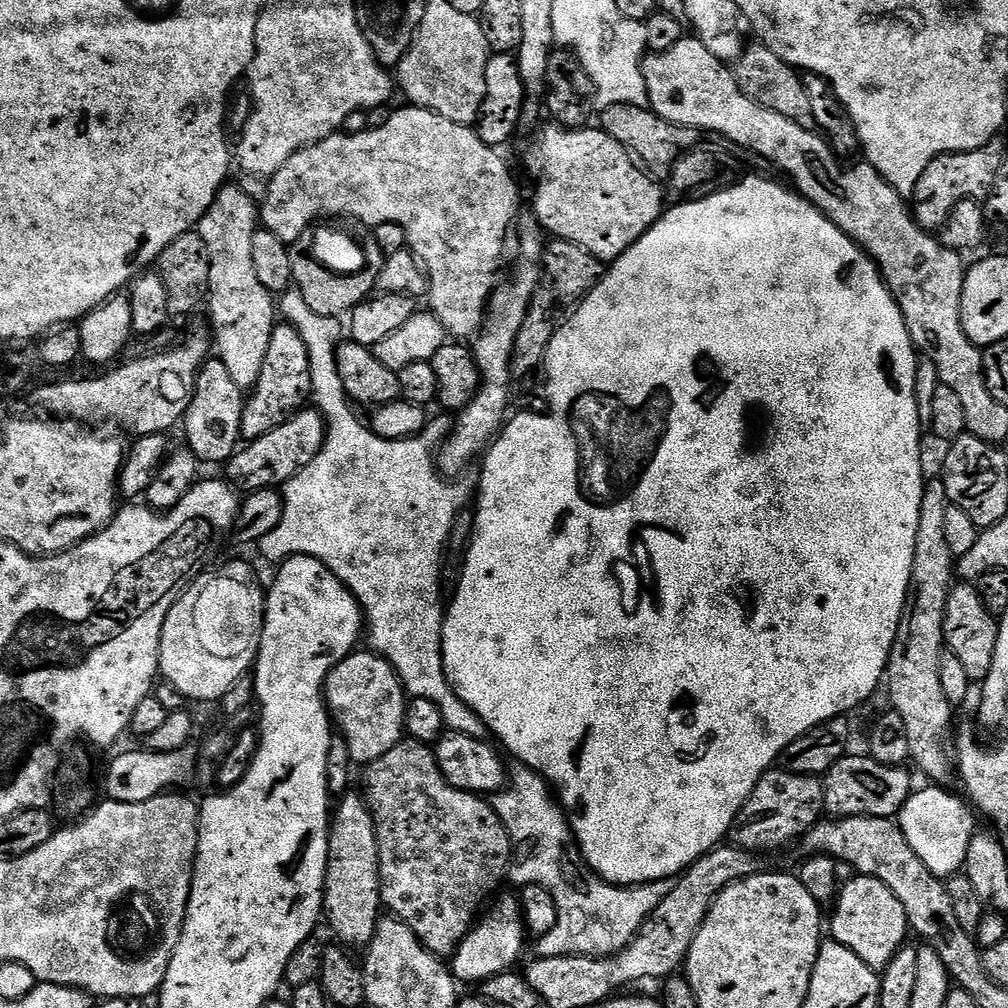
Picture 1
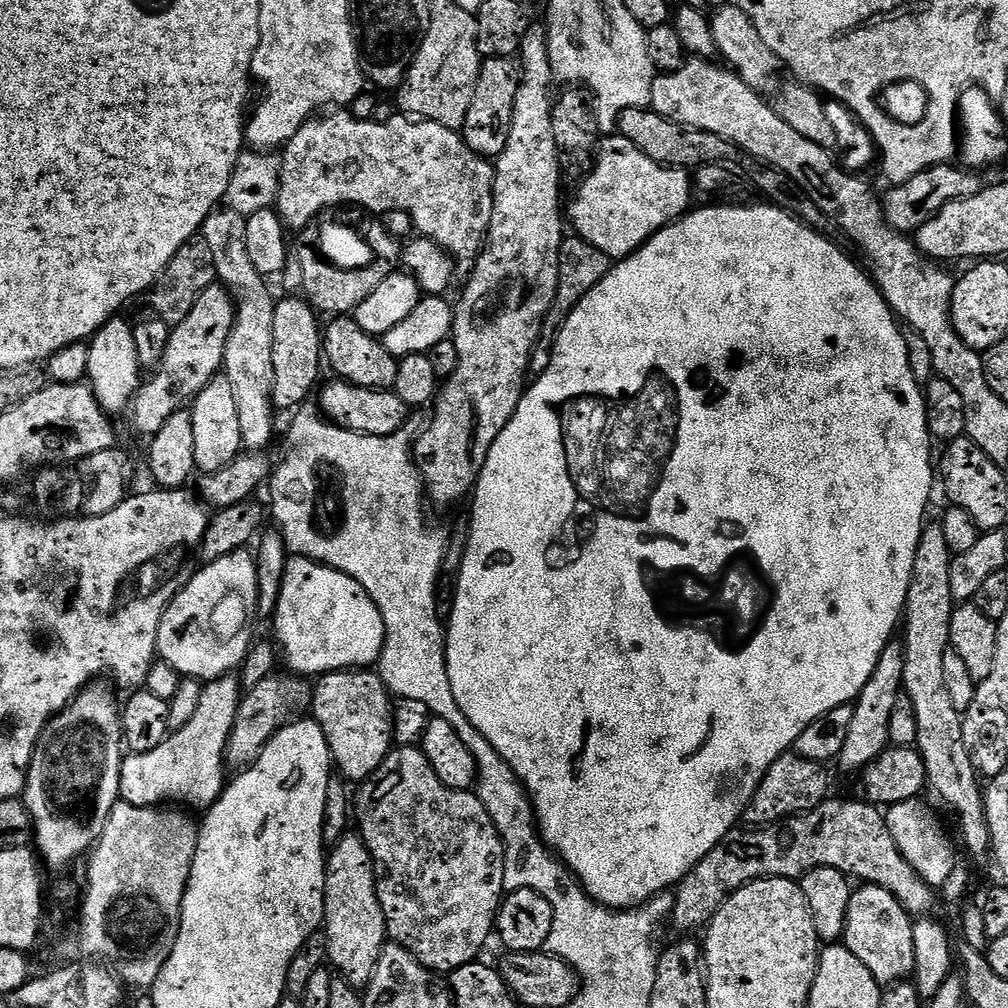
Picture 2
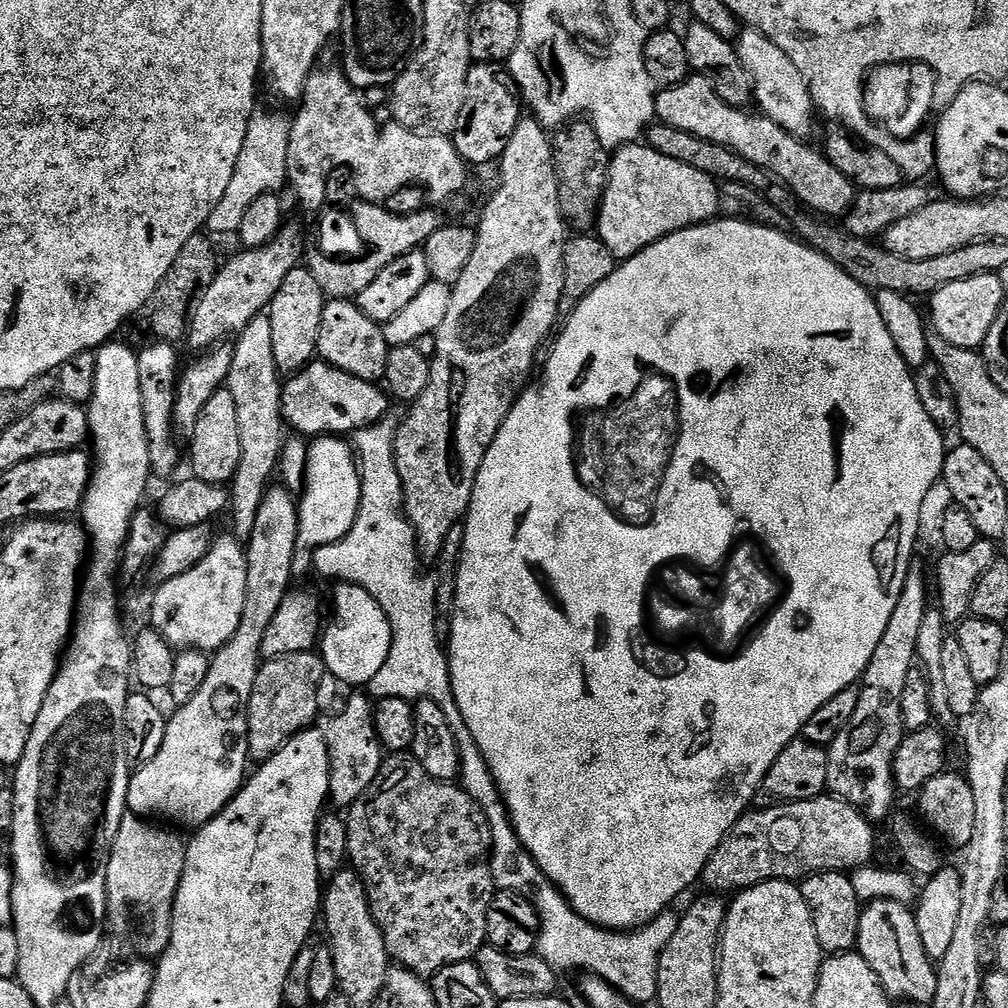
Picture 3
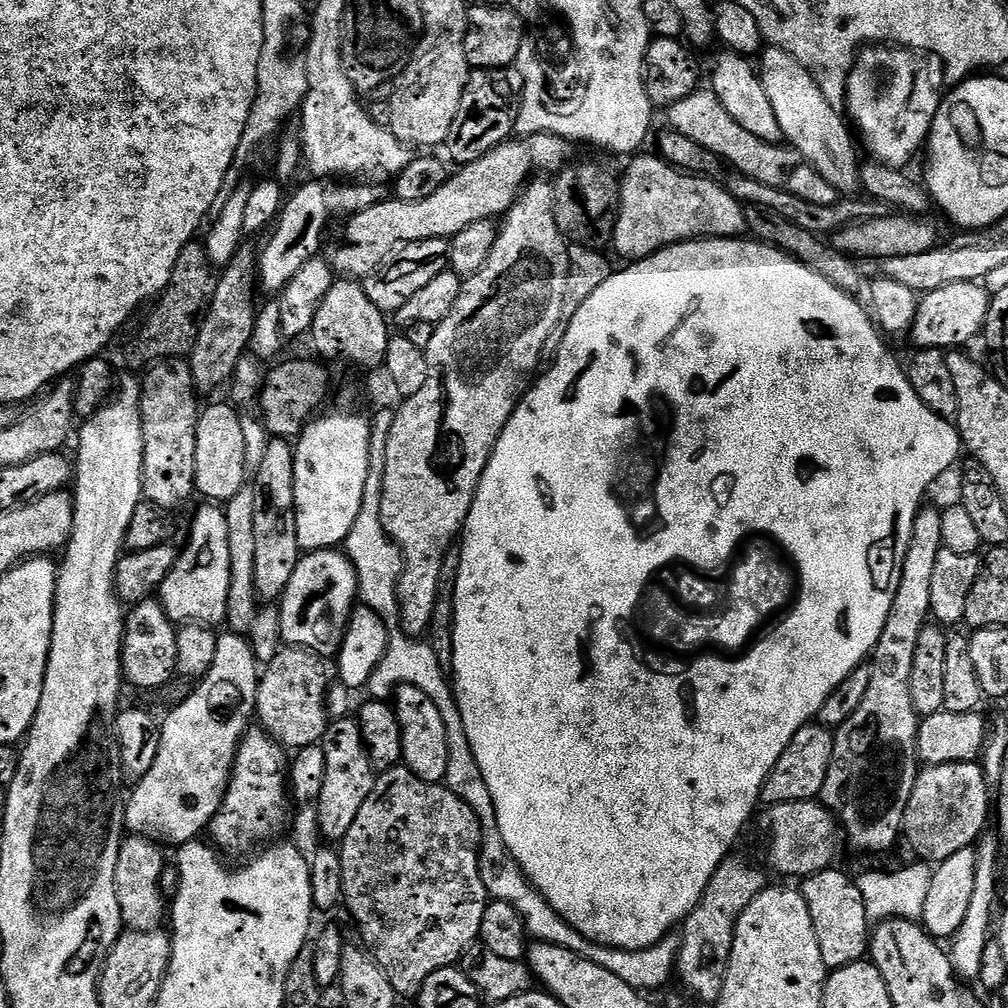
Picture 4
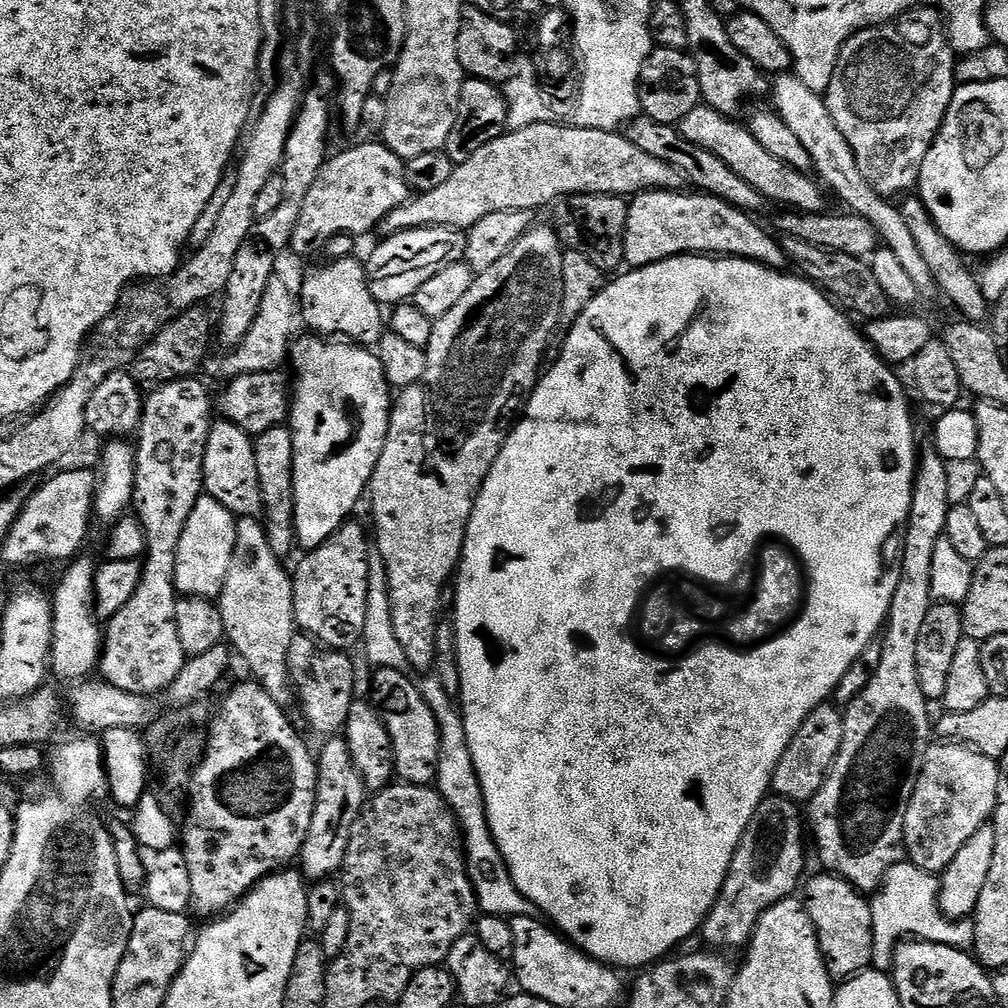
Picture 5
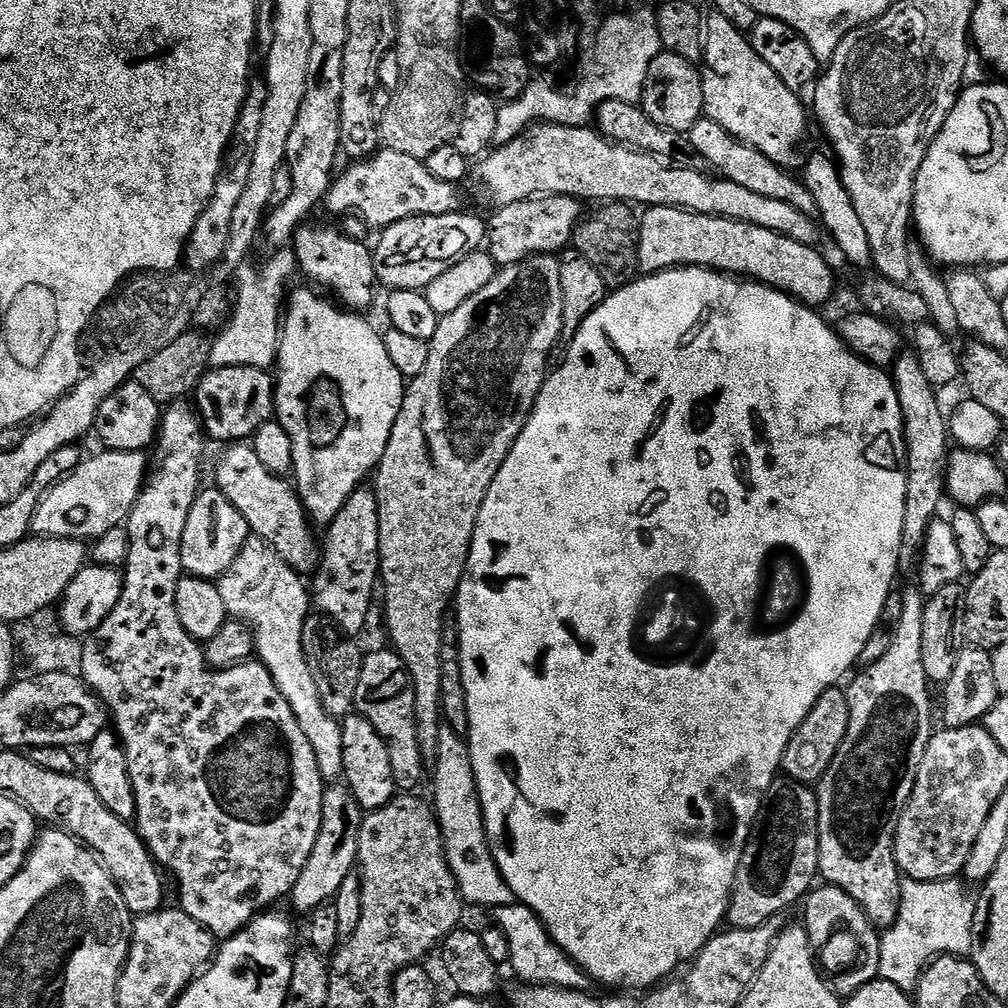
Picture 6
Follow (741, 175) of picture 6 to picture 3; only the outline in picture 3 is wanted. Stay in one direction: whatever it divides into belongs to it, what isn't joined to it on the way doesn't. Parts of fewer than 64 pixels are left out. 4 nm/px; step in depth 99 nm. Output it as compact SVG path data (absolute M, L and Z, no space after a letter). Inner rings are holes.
M695 74L672 88L662 88L656 92L656 120L659 123L686 130L686 134L694 134L710 142L725 144L746 158L746 162L758 166L787 186L813 213L824 218L843 217L856 201L857 185L844 177L826 155L819 151L816 153L808 145L810 143L792 136L768 116L753 112L730 106L718 98L714 86L710 86L706 78Z

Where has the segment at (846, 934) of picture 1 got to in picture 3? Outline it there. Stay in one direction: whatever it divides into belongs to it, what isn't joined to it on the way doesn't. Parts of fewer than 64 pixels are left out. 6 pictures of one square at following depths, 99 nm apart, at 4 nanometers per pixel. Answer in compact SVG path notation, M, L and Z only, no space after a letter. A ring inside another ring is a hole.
M893 900L871 901L860 914L855 951L874 970L893 1001L913 1000L916 1004L931 1005L938 990L937 965L926 954L926 946L922 946L916 913L909 905Z

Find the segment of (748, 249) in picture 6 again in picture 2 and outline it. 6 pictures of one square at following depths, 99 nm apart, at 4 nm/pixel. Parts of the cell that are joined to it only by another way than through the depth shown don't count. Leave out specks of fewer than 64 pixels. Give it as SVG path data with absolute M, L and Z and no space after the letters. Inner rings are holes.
M619 134L609 135L599 141L590 171L592 173L585 178L584 185L577 190L572 200L572 224L576 227L573 229L575 235L590 242L590 246L598 246L598 250L602 250L602 254L609 256L613 262L625 260L657 232L675 224L689 211L694 200L692 181L685 169L668 168L654 162L654 158L646 158L646 154L642 154L642 150L638 150L630 138Z

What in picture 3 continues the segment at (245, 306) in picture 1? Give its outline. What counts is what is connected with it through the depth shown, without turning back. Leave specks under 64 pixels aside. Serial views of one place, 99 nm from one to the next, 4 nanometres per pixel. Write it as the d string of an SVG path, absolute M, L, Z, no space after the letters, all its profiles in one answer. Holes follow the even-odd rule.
M267 314L255 316L235 337L226 385L230 398L234 398L234 411L238 414L238 438L242 442L242 458L238 462L236 475L230 481L231 531L241 542L246 542L250 534L254 534L258 506L262 506L262 498L277 475L280 451L284 449L286 439L286 425L280 416L282 373L274 362L270 324Z

